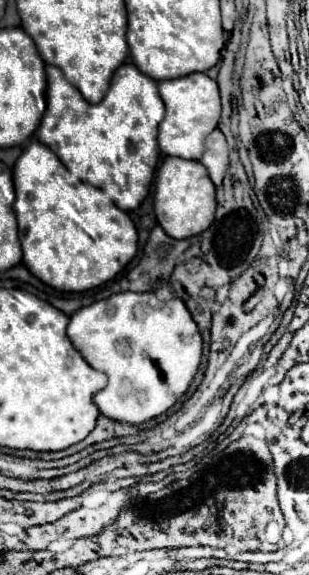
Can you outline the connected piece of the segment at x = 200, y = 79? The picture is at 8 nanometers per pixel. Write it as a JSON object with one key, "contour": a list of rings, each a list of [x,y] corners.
{"contour":[[[189,74],[177,80],[159,82],[159,94],[165,102],[165,118],[159,124],[159,148],[163,156],[179,156],[185,160],[201,160],[203,142],[217,128],[221,102],[217,82],[207,74]]]}

